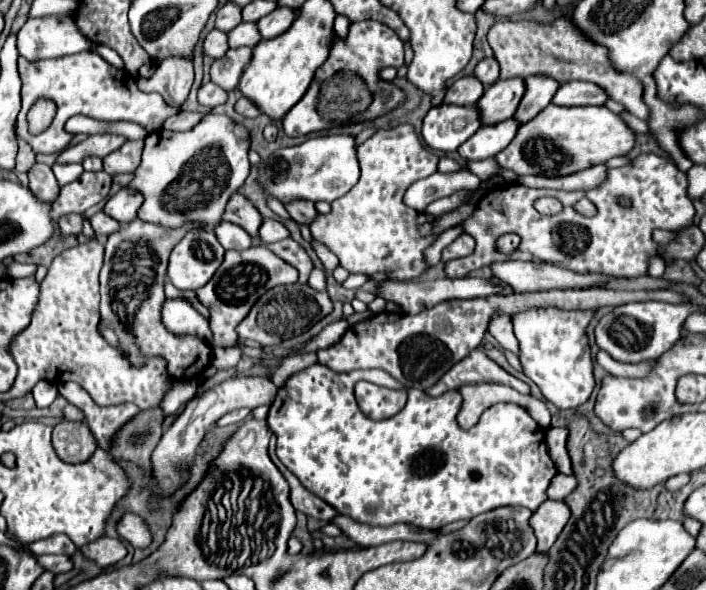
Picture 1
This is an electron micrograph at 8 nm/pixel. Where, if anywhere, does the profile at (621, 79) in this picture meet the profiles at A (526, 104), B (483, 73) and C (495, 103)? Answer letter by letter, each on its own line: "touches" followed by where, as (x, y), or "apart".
A: touches (544, 75)
B: touches (499, 66)
C: touches (512, 78)

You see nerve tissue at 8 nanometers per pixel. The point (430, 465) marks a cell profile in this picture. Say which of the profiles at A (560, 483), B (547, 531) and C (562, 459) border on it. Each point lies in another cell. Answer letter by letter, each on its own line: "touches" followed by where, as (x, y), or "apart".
A: touches (549, 485)
B: touches (539, 505)
C: touches (548, 452)

